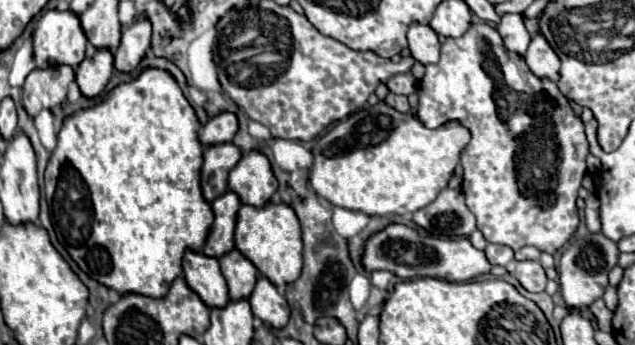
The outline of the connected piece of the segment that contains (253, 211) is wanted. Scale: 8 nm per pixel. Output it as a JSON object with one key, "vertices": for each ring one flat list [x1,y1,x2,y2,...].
{"vertices":[[241,205,237,213,235,227,235,247,257,267,261,275,265,275,273,285,289,285,297,275,301,275,301,229,295,211,289,205,265,205,263,209]]}

